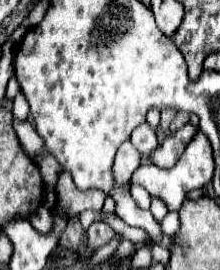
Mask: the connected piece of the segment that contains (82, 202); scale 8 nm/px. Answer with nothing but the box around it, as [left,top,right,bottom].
[57,171,105,217]

